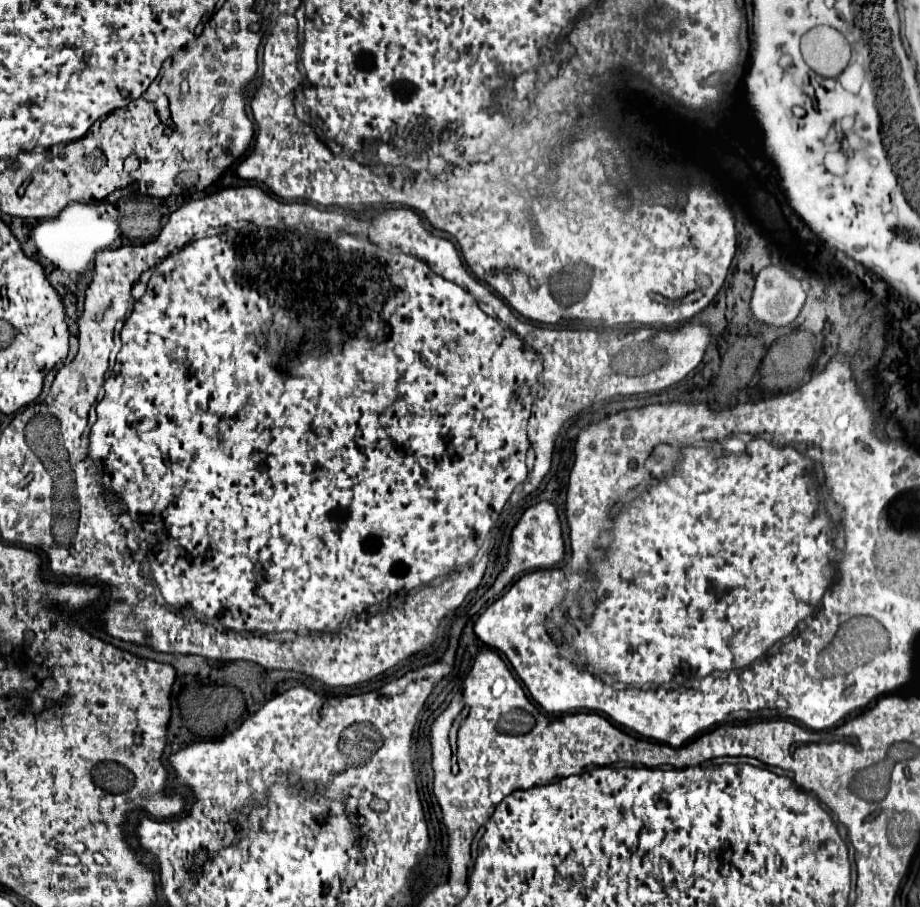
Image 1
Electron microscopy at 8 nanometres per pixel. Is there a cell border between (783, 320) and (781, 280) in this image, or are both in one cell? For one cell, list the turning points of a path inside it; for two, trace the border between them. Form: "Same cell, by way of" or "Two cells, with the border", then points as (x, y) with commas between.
Same cell, by way of (773, 302)

